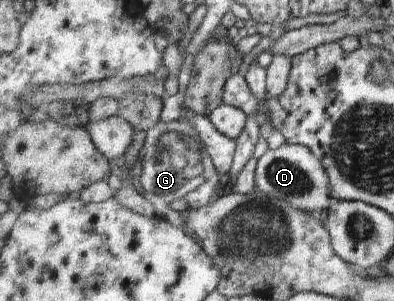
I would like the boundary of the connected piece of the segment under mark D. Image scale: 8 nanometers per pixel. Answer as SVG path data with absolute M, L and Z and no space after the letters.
M286 142L278 149L268 149L259 159L256 185L263 194L289 201L294 206L303 206L303 210L312 215L328 212L335 199L332 178L324 162L308 146L297 143Z

